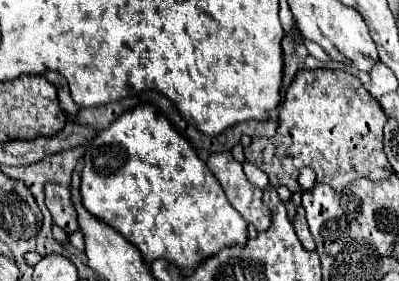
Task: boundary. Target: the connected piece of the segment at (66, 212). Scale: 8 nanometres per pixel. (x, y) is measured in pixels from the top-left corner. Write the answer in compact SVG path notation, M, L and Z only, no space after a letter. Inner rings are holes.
M47 185L45 187L45 203L53 215L53 223L59 225L67 235L81 231L79 221L77 221L77 209L71 201L71 193L67 187Z

